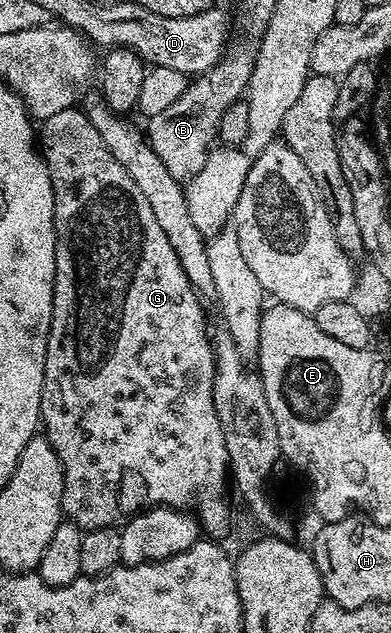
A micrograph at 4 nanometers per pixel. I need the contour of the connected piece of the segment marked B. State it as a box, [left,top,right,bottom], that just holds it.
[147,41,256,182]

